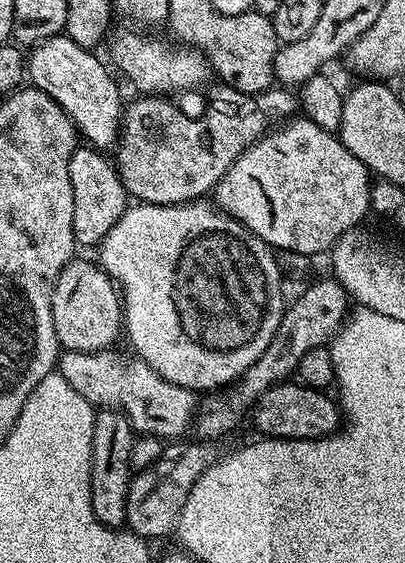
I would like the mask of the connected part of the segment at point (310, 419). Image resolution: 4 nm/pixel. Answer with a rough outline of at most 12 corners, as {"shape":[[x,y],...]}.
{"shape":[[309,385],[270,387],[254,406],[263,436],[313,441],[342,410]]}

